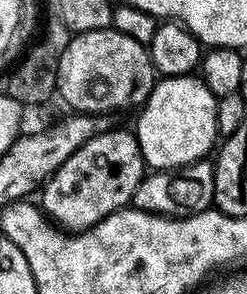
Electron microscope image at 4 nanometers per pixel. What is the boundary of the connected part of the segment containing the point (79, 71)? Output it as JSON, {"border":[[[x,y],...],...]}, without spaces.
{"border":[[[94,30],[93,32],[78,32],[67,41],[68,49],[62,53],[62,58],[58,62],[58,82],[56,83],[56,91],[59,99],[64,99],[69,104],[73,113],[113,113],[120,114],[123,108],[139,109],[144,101],[148,99],[152,93],[152,87],[155,86],[158,79],[158,73],[152,67],[152,59],[148,56],[148,49],[138,46],[138,42],[134,42],[134,38],[126,38],[121,32],[115,30]]]}

